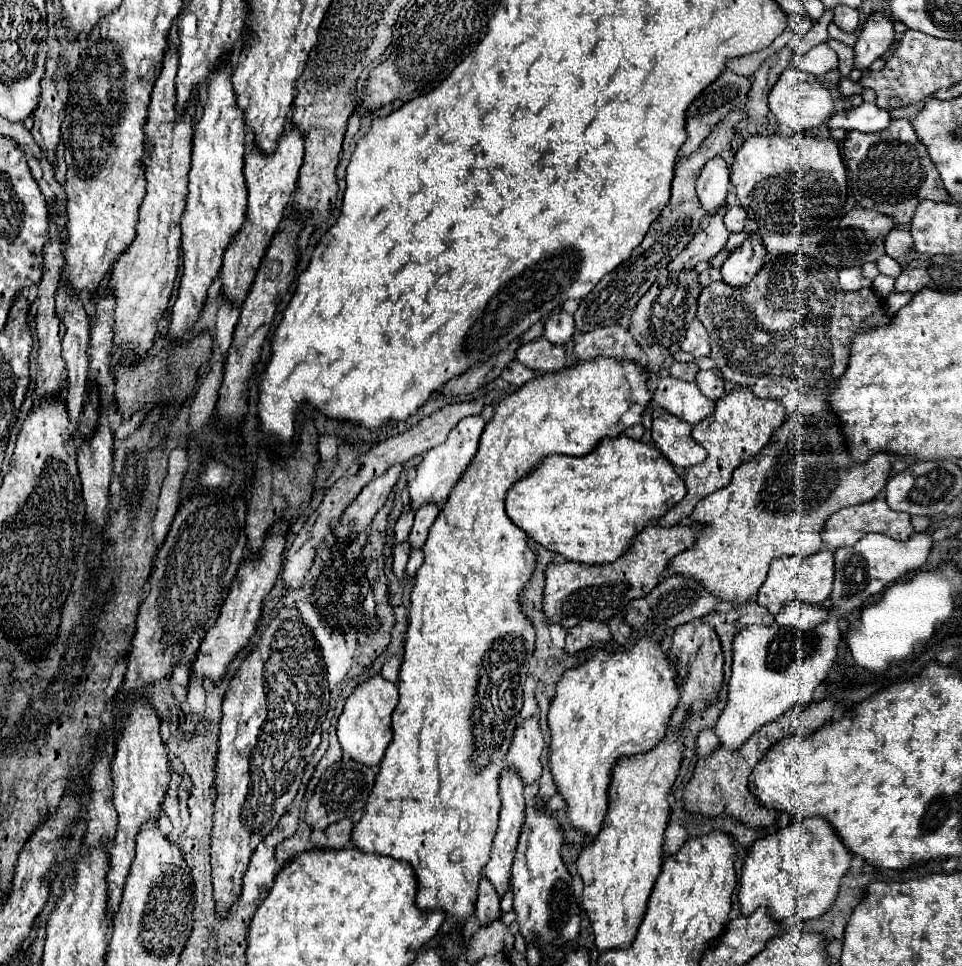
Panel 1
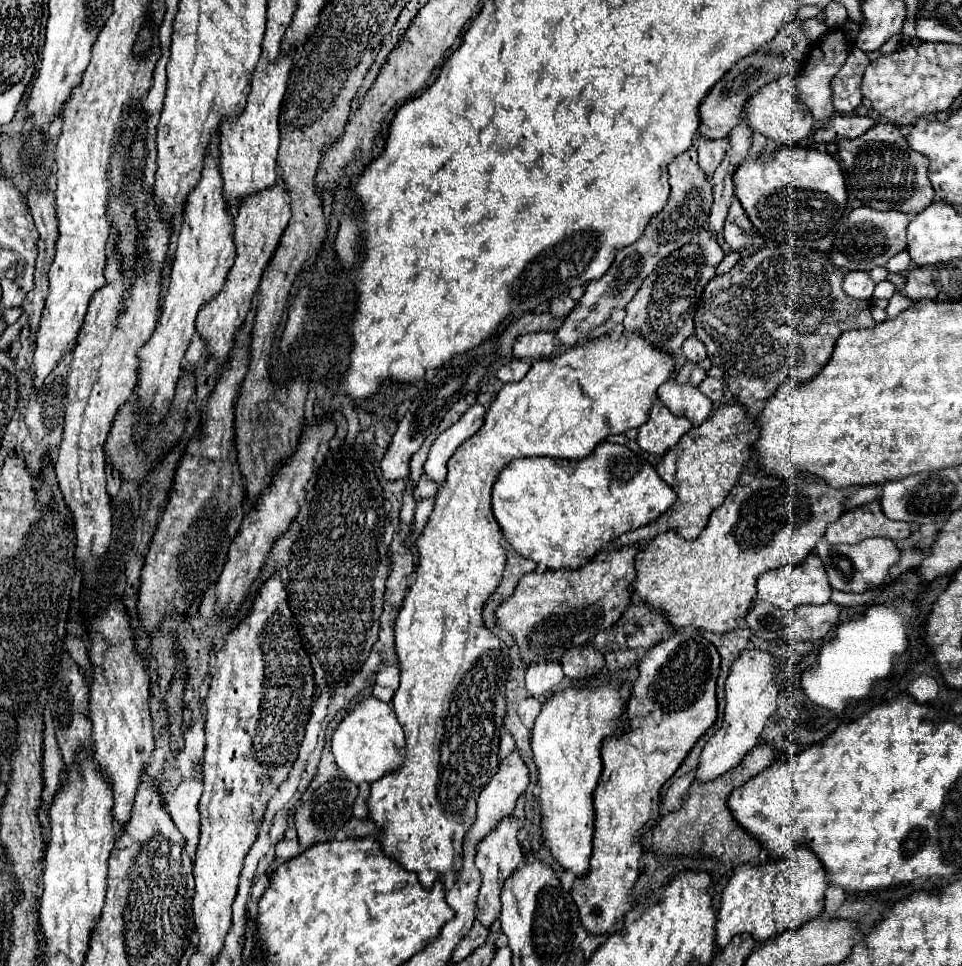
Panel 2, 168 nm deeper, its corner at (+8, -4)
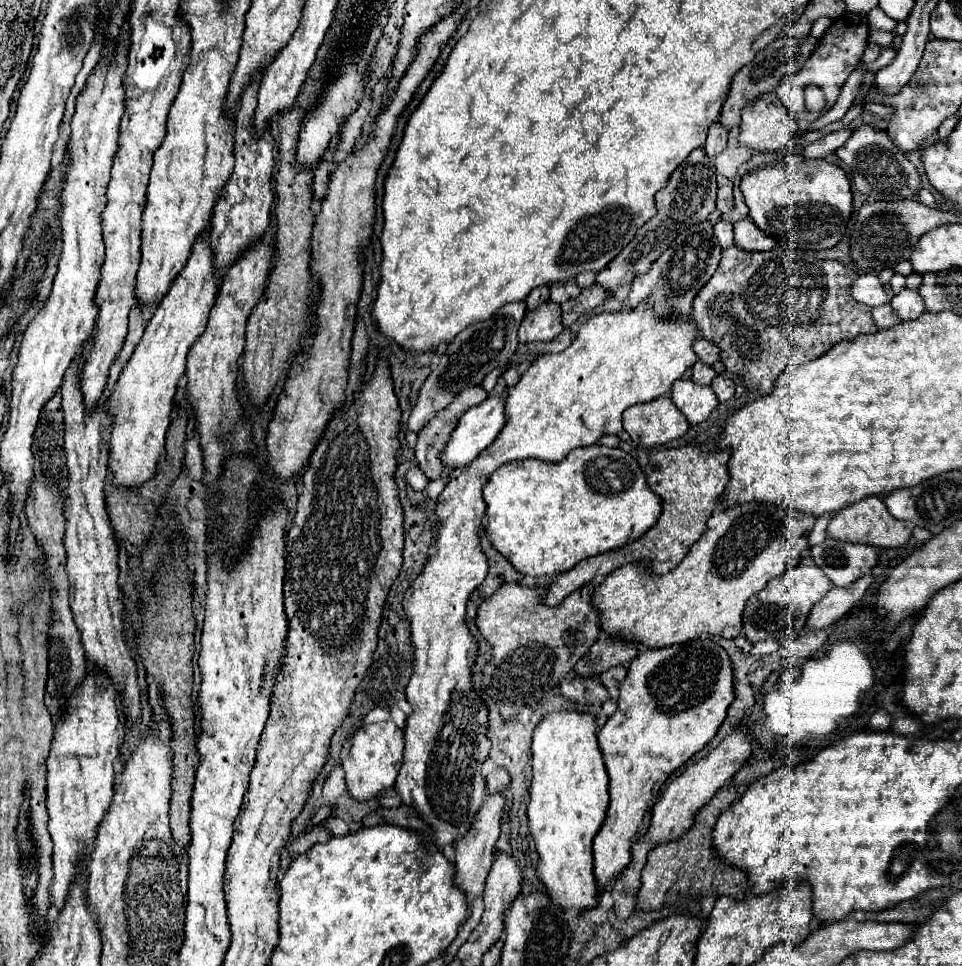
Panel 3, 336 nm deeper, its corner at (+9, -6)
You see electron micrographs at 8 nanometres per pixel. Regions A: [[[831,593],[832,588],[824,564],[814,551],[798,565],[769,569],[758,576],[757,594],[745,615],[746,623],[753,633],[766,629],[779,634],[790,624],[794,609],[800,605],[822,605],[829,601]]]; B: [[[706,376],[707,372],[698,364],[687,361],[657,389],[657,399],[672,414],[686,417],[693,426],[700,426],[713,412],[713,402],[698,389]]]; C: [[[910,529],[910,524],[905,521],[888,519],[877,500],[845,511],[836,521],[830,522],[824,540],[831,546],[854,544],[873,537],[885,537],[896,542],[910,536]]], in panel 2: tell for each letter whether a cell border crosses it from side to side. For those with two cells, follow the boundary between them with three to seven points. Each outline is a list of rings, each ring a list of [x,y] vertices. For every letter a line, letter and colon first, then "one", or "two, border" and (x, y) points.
A: one
B: two, border (672, 377), (680, 384), (697, 386)
C: one

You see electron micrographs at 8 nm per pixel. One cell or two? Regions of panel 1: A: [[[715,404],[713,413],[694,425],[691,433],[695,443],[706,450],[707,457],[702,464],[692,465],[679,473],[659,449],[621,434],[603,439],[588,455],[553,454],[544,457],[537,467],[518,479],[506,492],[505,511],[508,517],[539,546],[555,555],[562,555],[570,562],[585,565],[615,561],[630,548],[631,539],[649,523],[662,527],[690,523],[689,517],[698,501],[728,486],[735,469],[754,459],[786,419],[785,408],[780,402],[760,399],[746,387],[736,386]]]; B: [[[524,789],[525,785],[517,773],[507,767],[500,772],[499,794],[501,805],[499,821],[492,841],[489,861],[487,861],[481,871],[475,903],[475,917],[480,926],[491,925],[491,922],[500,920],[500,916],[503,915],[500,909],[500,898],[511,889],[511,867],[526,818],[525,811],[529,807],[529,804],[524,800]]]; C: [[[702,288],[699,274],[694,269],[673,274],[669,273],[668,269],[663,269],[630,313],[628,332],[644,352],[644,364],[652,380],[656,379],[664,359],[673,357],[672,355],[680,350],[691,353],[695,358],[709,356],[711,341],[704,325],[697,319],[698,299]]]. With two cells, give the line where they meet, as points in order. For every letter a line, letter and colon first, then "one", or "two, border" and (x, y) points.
A: two, border (681, 473), (685, 494), (656, 522)
B: two, border (481, 876), (490, 883), (499, 898)
C: two, border (696, 318), (685, 330), (679, 344), (681, 349)

